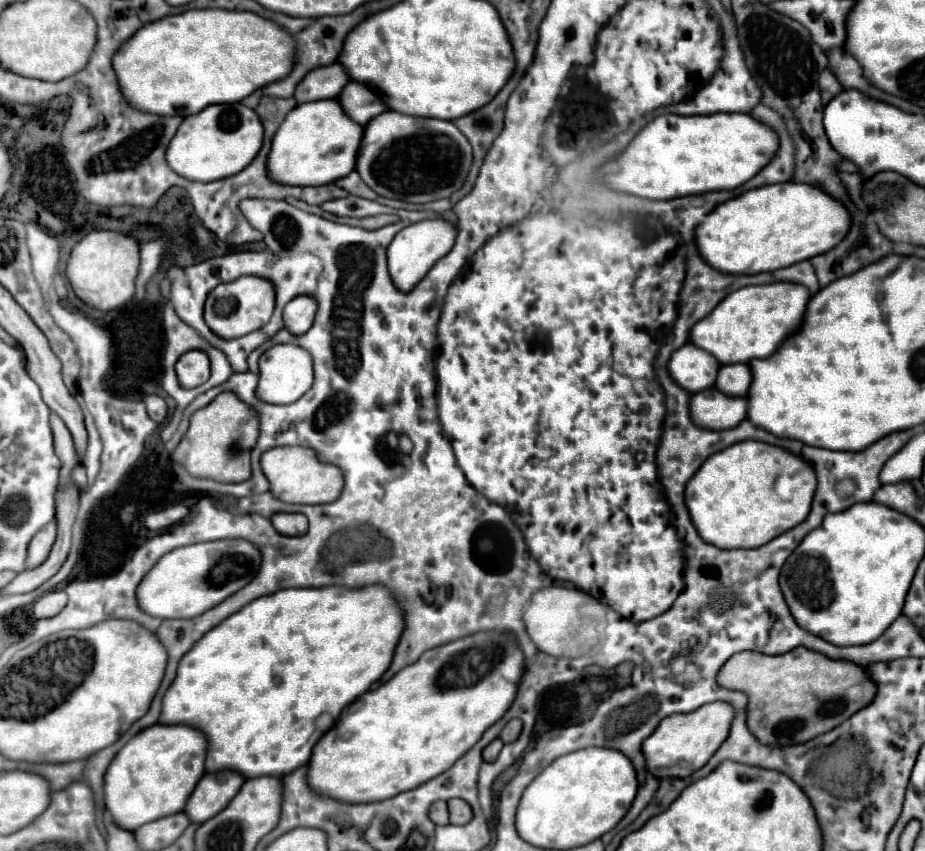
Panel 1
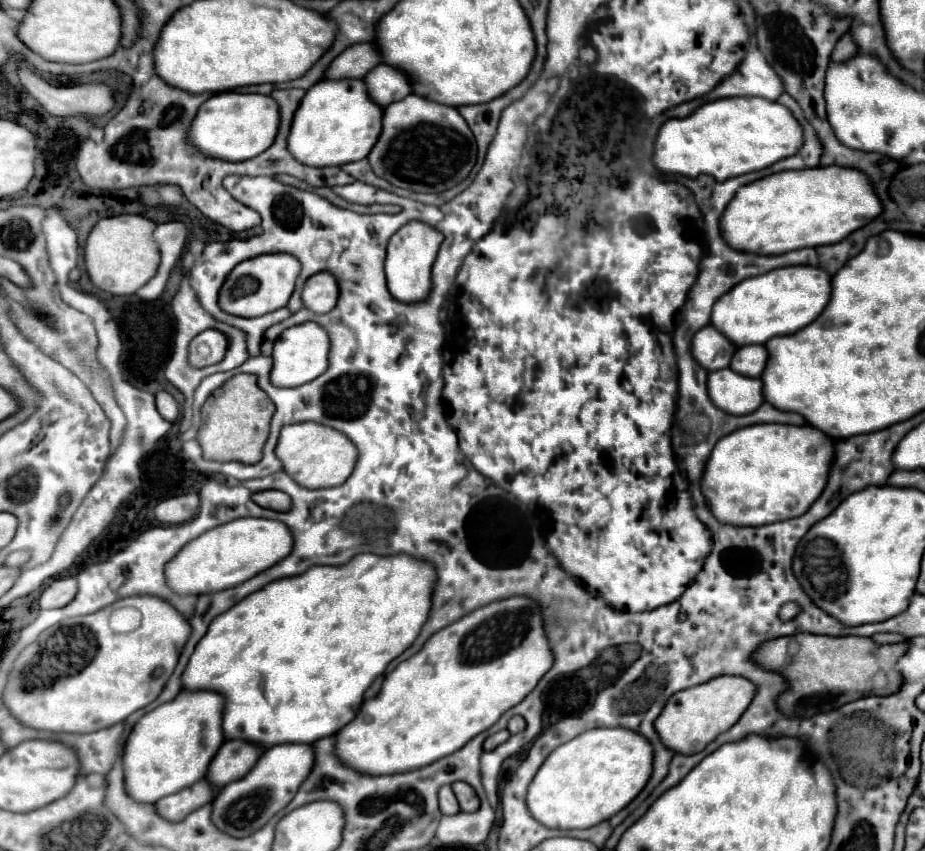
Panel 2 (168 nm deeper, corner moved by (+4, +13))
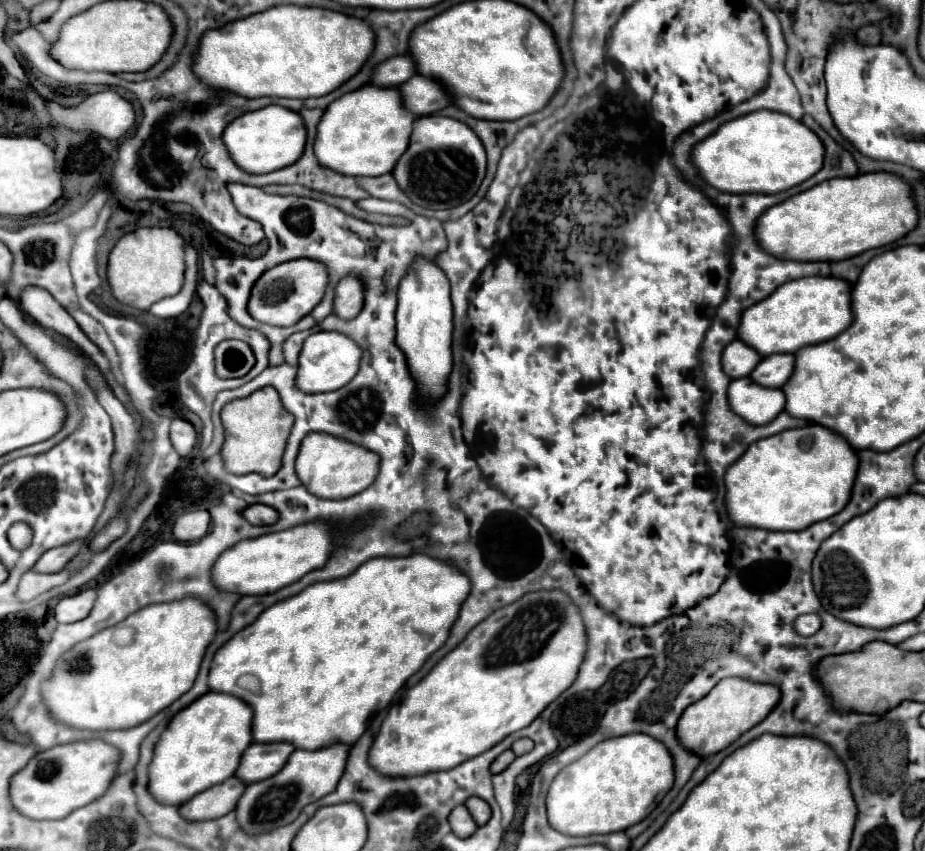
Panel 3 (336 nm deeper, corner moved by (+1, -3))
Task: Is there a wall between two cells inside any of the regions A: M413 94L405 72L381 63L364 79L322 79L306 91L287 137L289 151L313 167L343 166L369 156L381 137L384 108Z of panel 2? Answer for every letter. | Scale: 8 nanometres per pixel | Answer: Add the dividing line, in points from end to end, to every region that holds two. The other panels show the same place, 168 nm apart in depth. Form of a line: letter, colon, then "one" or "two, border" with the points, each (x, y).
A: two, border (364, 78), (368, 95), (383, 109)

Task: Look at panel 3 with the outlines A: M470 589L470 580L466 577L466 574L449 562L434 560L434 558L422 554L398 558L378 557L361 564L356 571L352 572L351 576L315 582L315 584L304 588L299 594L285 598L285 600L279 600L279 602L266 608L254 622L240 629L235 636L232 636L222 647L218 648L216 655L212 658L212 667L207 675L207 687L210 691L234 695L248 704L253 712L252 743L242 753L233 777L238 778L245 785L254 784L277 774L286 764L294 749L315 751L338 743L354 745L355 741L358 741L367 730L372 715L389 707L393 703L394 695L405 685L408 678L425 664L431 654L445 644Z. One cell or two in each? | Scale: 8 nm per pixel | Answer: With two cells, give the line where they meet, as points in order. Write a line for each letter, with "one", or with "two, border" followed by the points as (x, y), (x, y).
A: two, border (252, 743), (286, 742), (294, 748)

